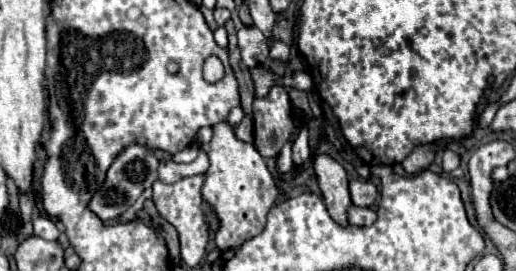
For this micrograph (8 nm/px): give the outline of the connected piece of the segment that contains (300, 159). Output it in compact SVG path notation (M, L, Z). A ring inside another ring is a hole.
M301 128L299 132L299 138L295 140L293 144L293 164L303 164L307 158L311 156L311 150L309 150L309 132L307 128Z

